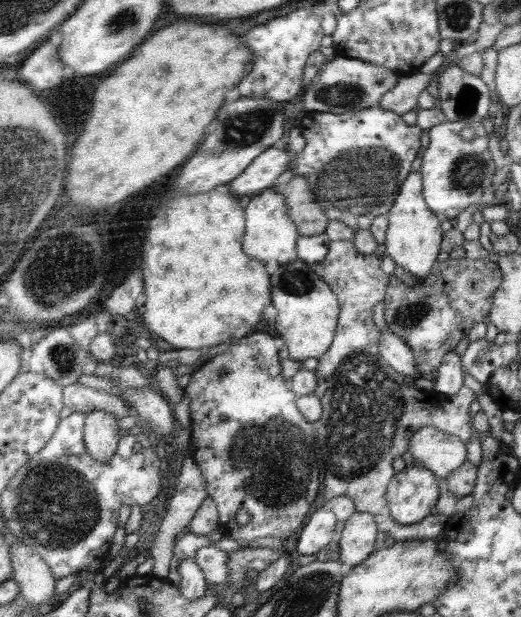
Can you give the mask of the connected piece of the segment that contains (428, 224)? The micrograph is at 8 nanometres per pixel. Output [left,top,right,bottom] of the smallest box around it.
[384,170,444,279]

